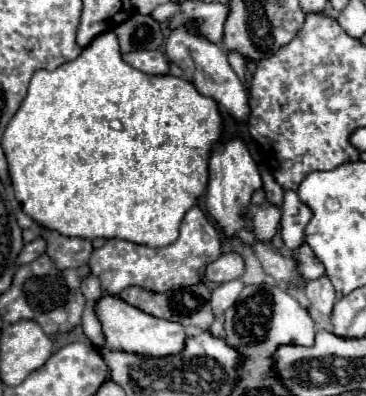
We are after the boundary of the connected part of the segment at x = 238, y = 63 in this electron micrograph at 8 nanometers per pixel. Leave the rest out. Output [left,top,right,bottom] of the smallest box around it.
[227,51,246,85]

